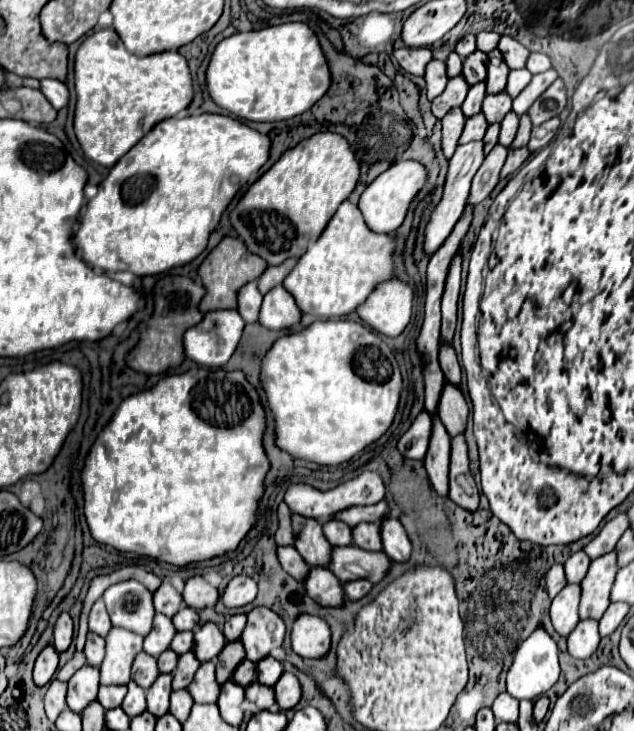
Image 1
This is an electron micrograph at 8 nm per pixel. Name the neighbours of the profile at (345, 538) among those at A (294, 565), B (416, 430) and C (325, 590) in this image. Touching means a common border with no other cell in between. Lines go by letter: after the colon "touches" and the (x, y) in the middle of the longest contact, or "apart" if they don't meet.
A: apart
B: apart
C: apart

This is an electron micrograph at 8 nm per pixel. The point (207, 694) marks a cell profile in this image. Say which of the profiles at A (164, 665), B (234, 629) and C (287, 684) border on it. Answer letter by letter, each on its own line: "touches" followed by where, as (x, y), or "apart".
A: apart
B: apart
C: apart

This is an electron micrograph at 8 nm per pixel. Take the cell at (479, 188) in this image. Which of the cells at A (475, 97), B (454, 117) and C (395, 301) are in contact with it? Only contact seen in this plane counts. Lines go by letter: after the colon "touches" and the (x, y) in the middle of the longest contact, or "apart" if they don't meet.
A: apart
B: apart
C: apart

